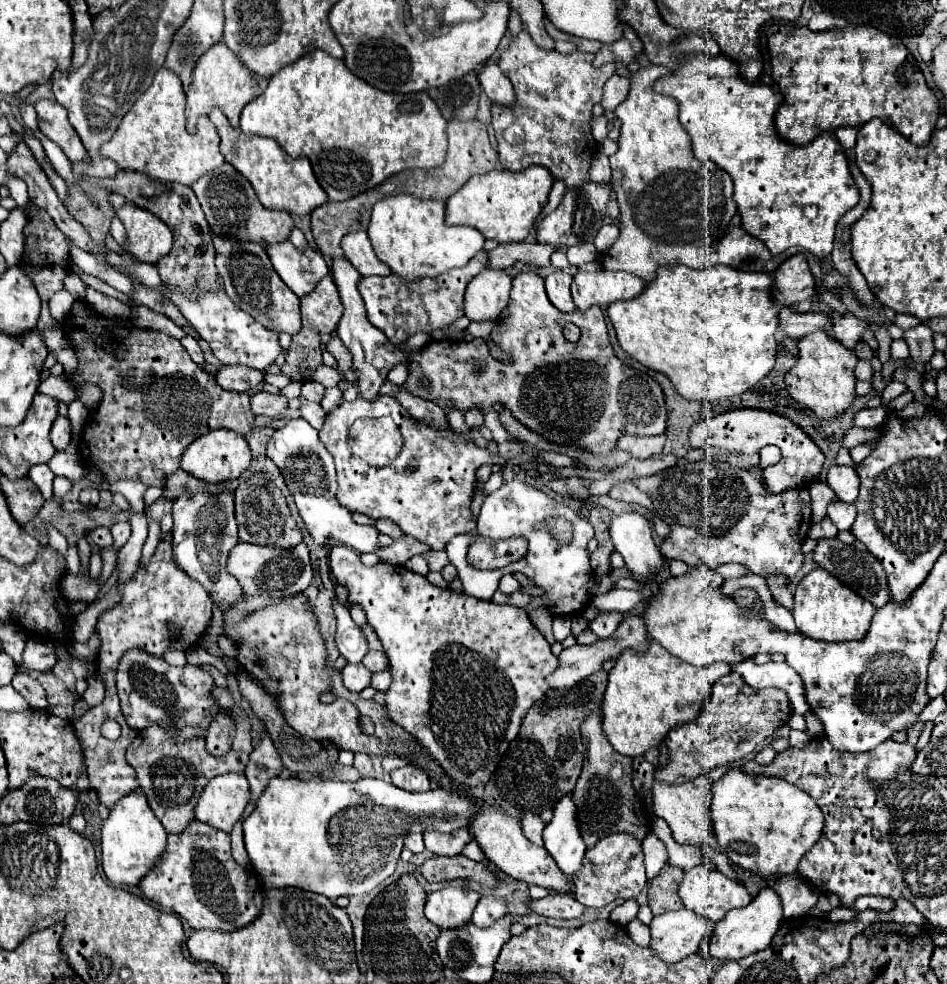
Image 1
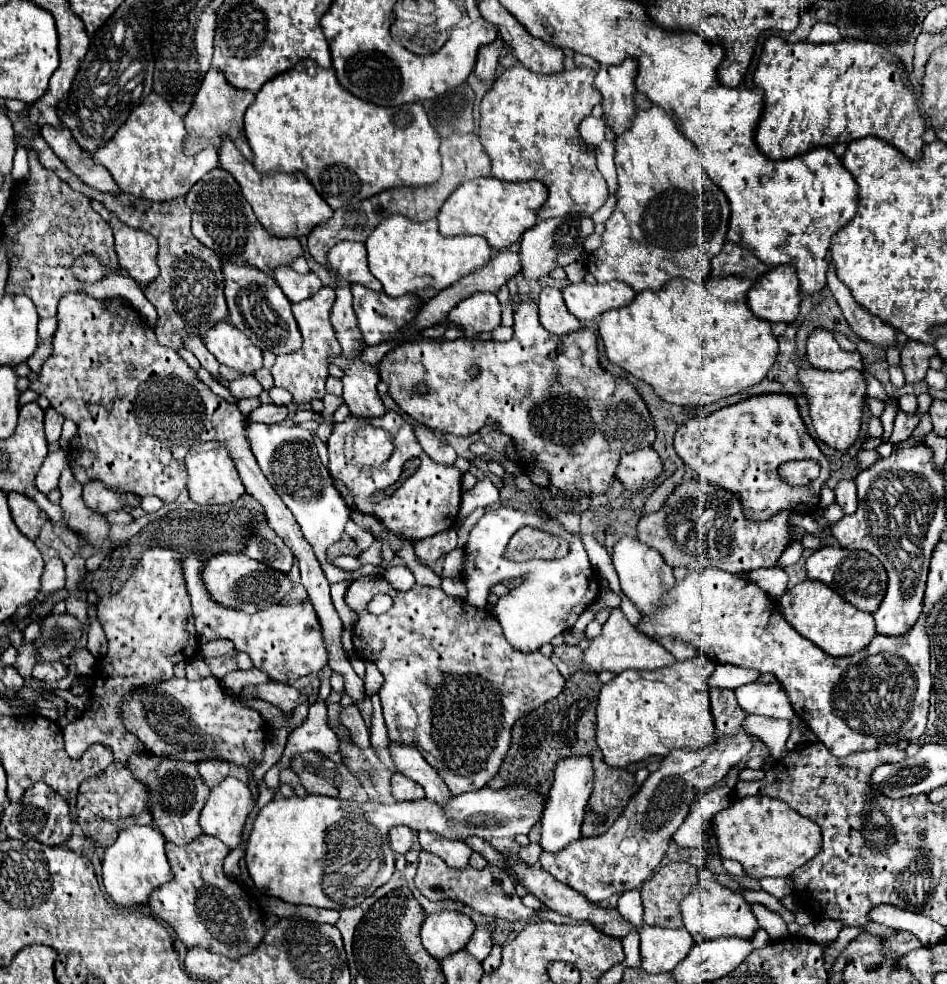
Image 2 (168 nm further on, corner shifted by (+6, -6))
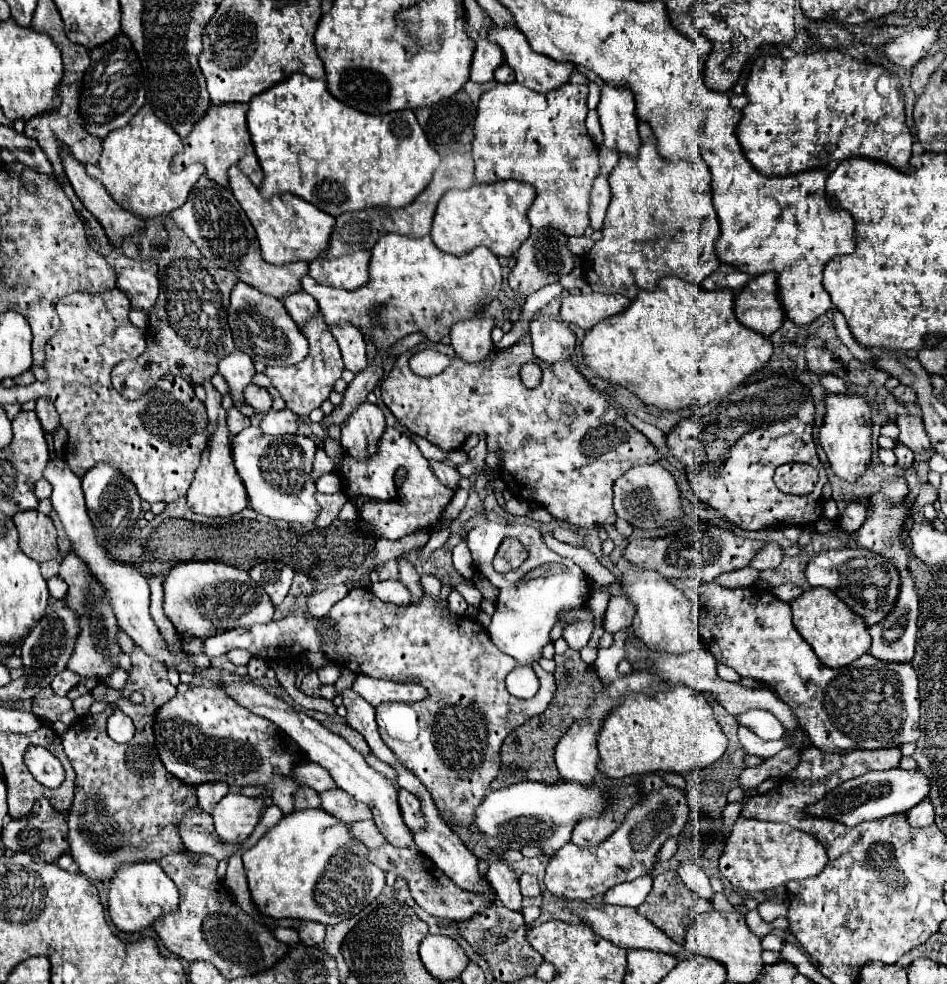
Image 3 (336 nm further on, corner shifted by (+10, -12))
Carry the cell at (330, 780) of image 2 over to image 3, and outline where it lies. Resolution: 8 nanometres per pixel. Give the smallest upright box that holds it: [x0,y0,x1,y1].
[320,787,372,823]

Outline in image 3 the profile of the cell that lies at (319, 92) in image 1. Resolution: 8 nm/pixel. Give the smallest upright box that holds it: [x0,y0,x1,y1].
[246,73,440,217]

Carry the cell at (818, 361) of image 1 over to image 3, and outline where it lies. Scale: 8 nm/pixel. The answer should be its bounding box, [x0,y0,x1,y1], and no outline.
[818,391,872,483]

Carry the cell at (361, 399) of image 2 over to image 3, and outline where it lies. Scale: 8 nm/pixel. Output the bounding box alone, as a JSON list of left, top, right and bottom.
[340,401,386,457]

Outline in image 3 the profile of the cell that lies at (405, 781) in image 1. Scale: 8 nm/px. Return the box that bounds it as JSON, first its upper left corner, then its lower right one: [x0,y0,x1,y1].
[398,789,422,831]

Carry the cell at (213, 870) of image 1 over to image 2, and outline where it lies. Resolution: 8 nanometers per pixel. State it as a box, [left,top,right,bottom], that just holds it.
[148,835,268,959]

